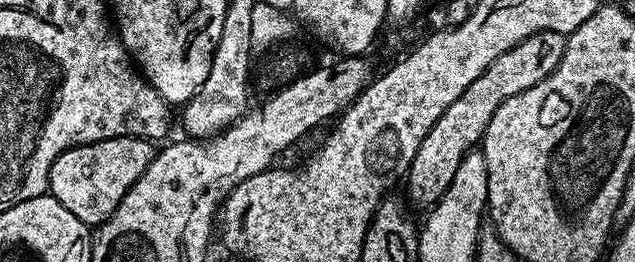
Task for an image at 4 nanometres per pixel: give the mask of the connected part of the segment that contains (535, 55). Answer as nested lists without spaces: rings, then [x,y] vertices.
[[[541,31],[508,49],[444,113],[440,113],[440,121],[428,129],[428,137],[420,141],[420,149],[416,149],[416,157],[412,161],[409,171],[404,176],[406,191],[410,194],[409,202],[415,203],[418,207],[429,209],[444,197],[446,190],[452,185],[452,177],[456,177],[456,168],[460,166],[460,161],[469,151],[475,150],[481,144],[482,135],[488,129],[488,121],[492,121],[492,113],[500,109],[508,97],[516,97],[516,93],[524,93],[524,89],[532,89],[544,77],[548,77],[560,65],[562,54],[566,48],[566,36],[555,31]]]

